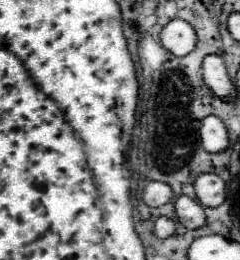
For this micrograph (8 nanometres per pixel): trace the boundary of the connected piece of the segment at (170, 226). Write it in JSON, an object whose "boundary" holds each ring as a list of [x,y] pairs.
{"boundary":[[[159,217],[159,219],[155,221],[153,233],[155,233],[159,239],[165,239],[165,237],[173,235],[173,231],[175,231],[175,221],[173,221],[173,219],[169,219],[169,217]]]}

